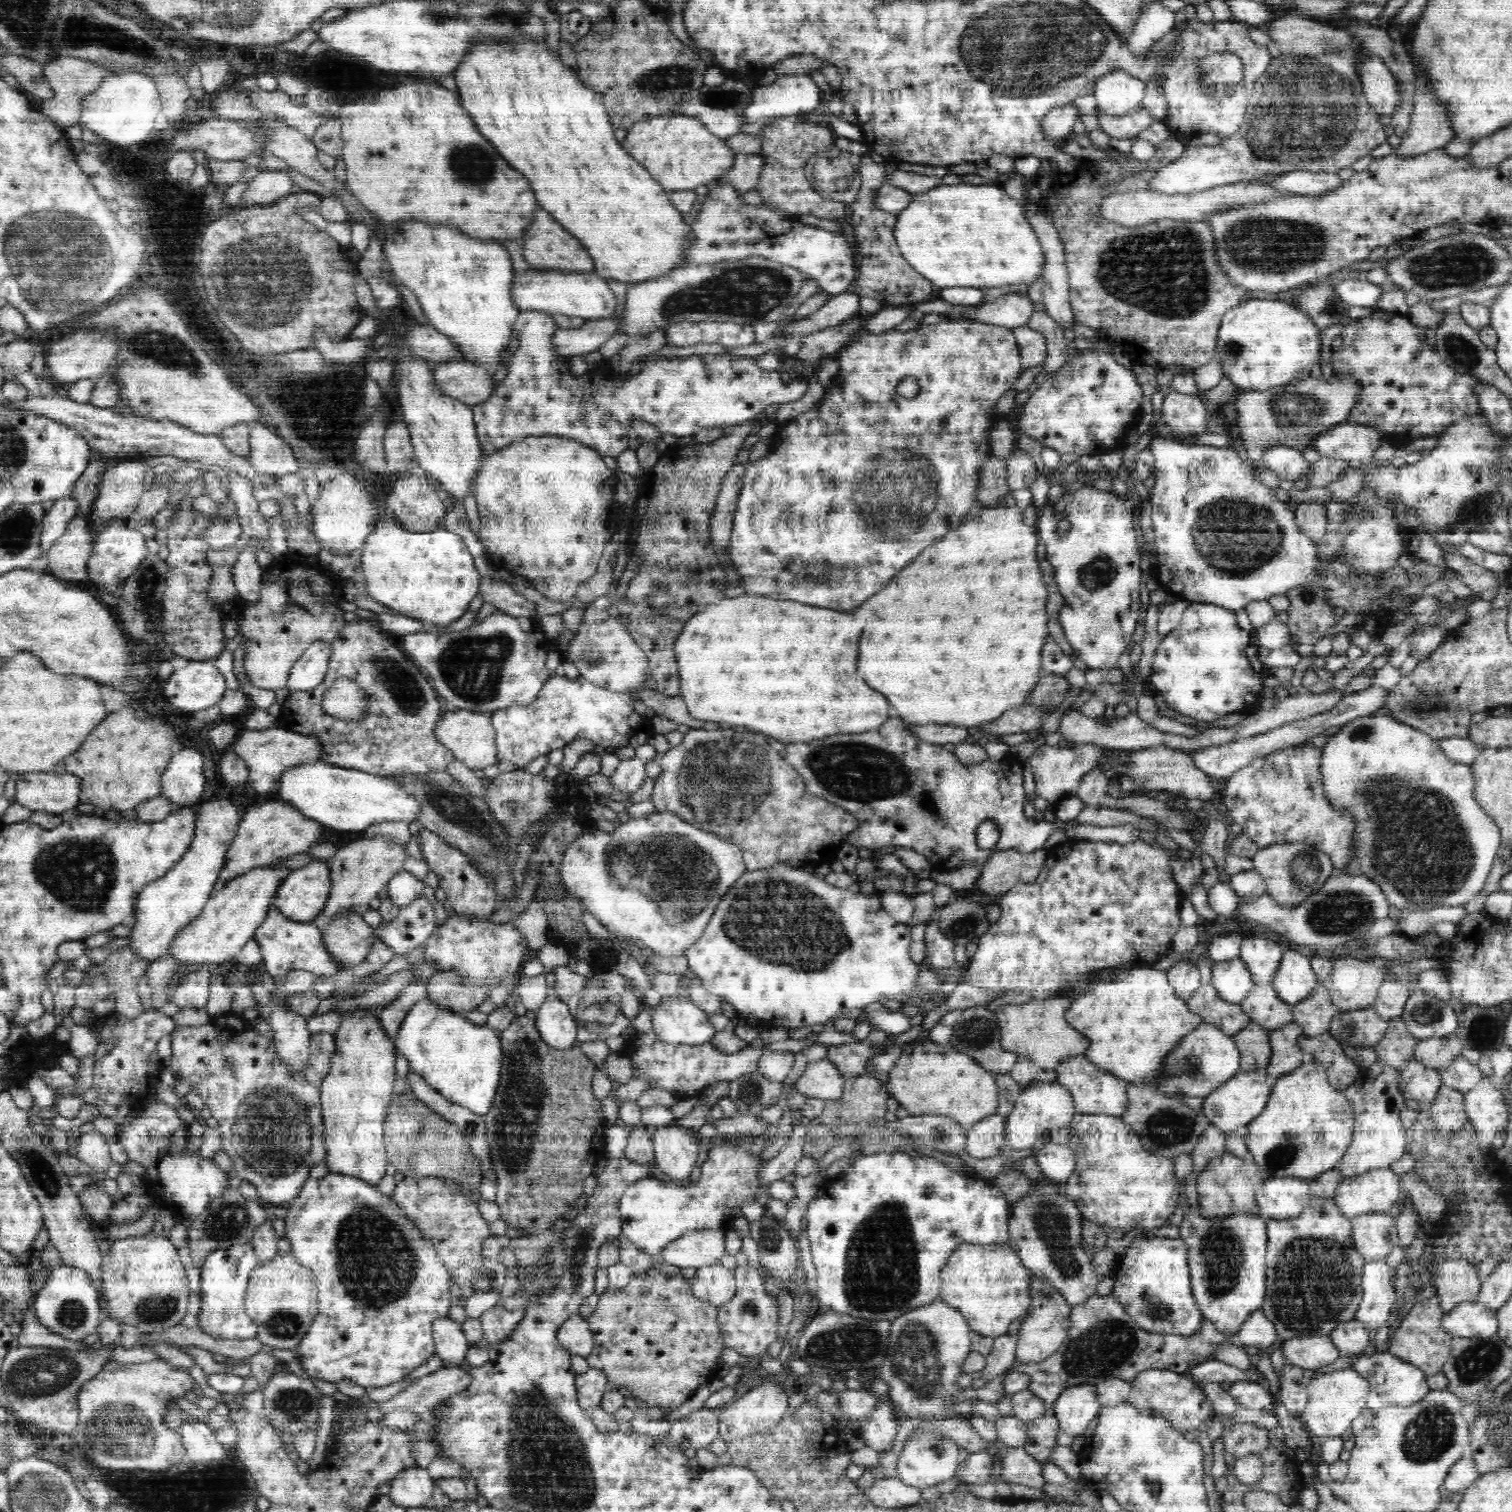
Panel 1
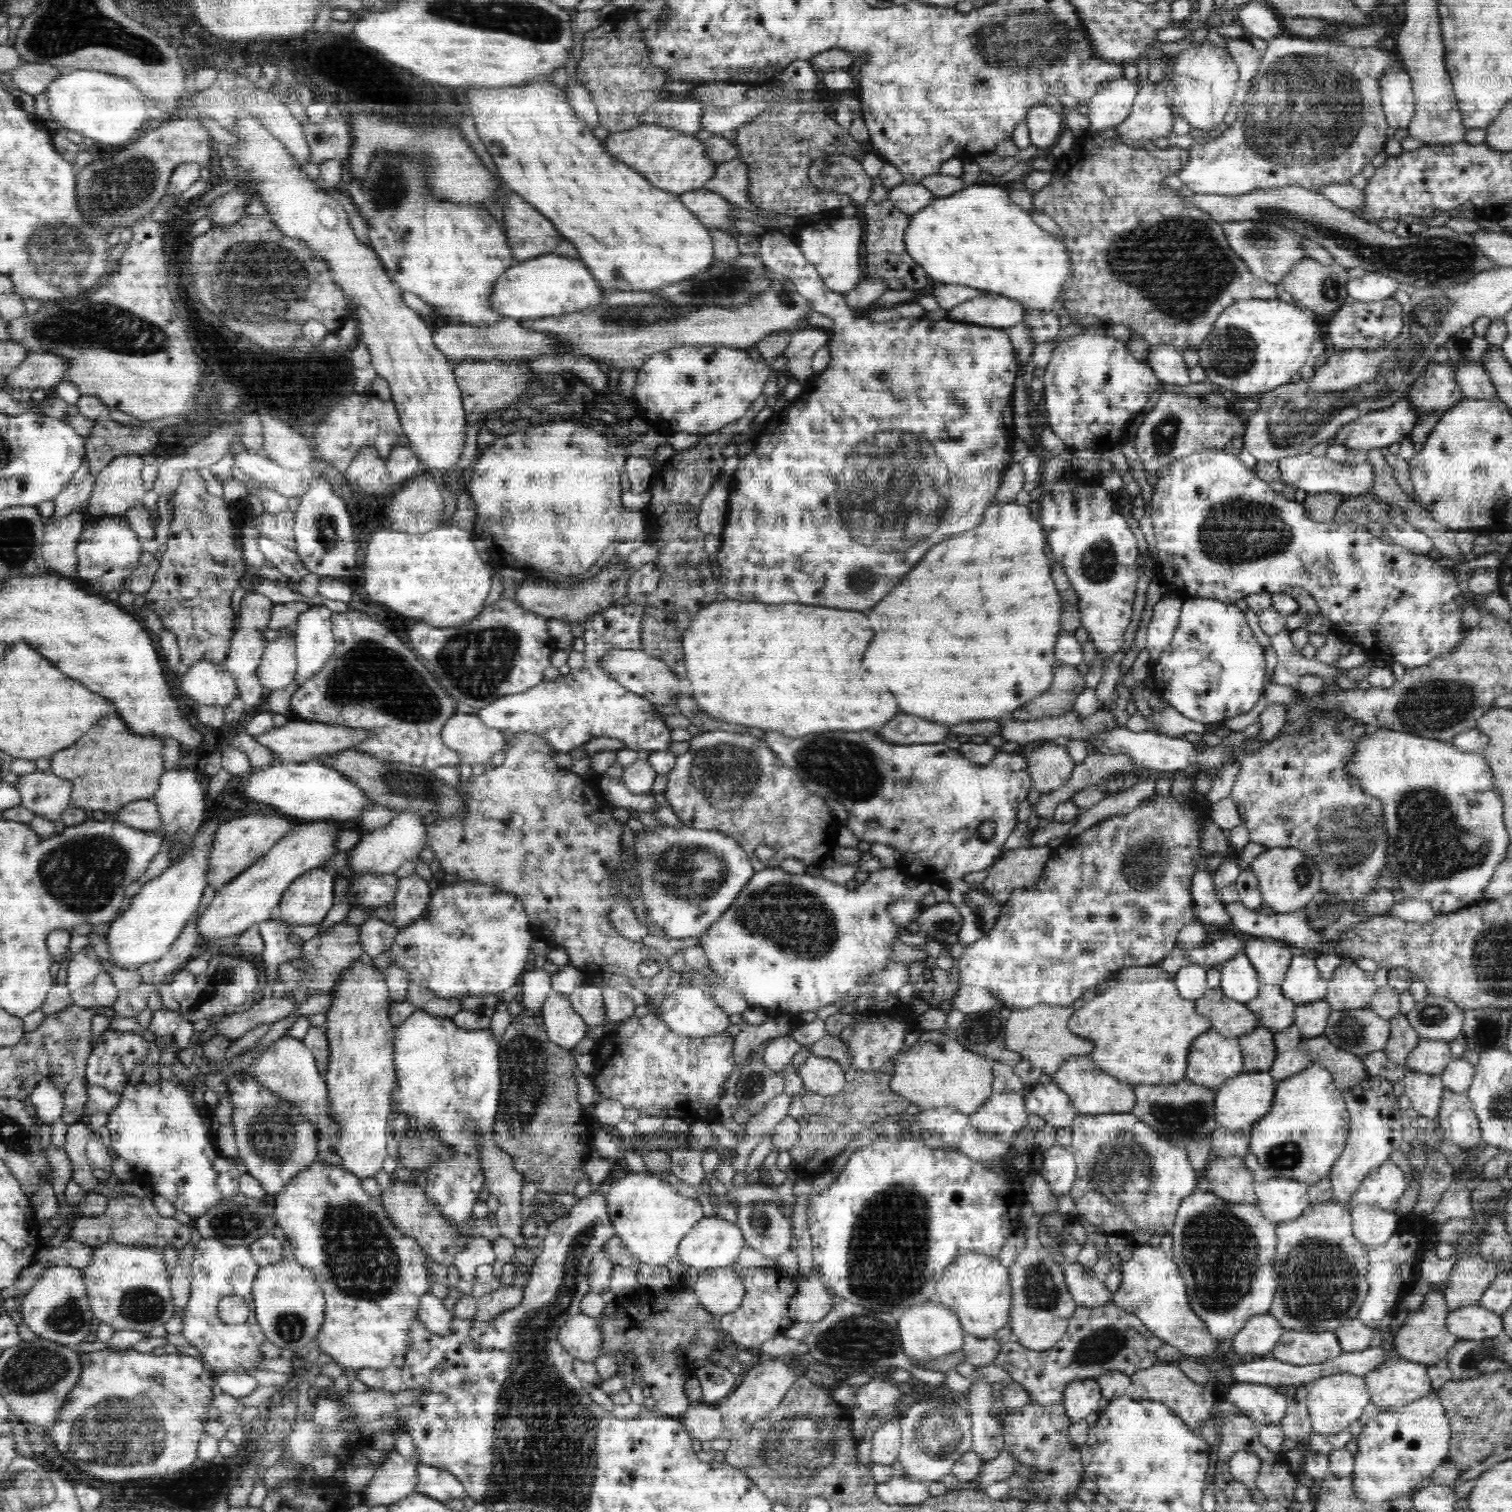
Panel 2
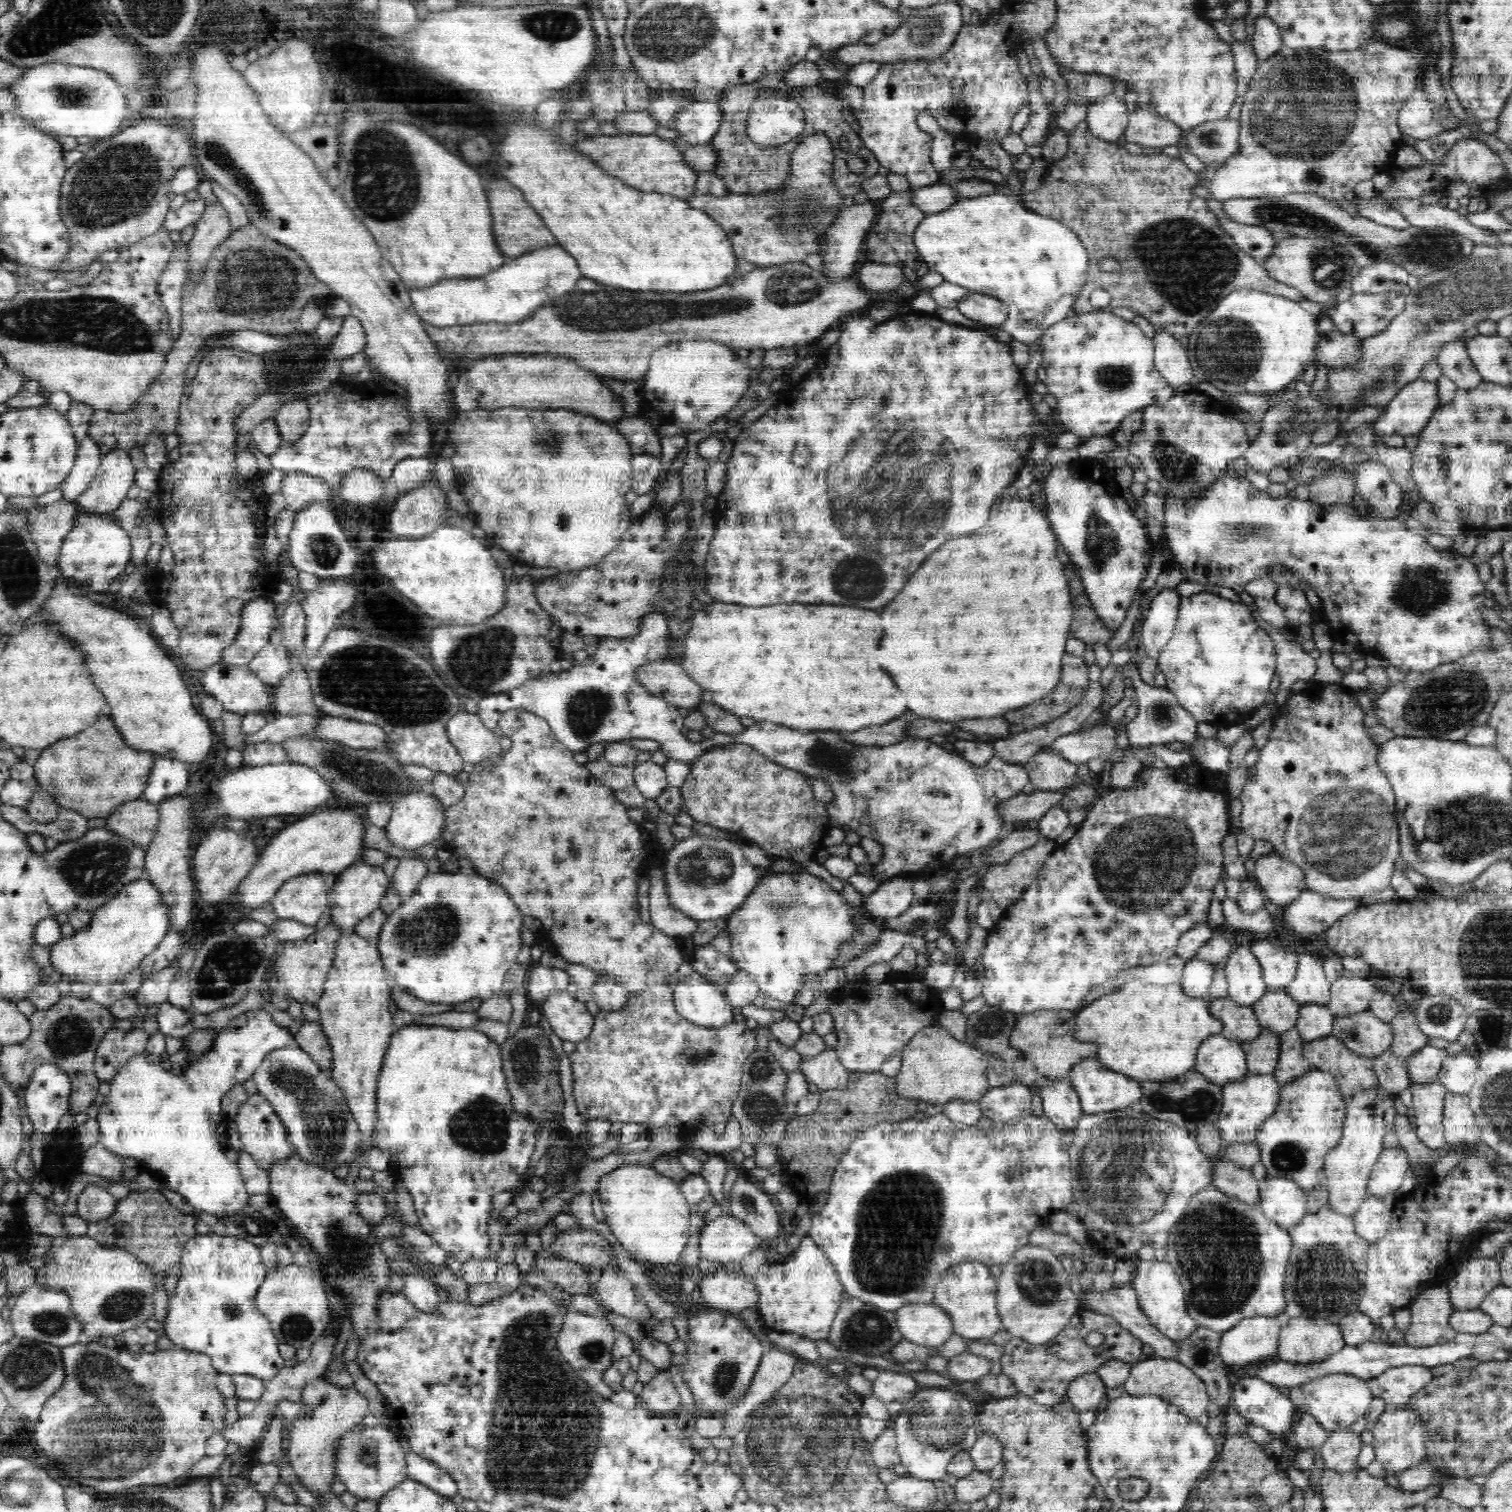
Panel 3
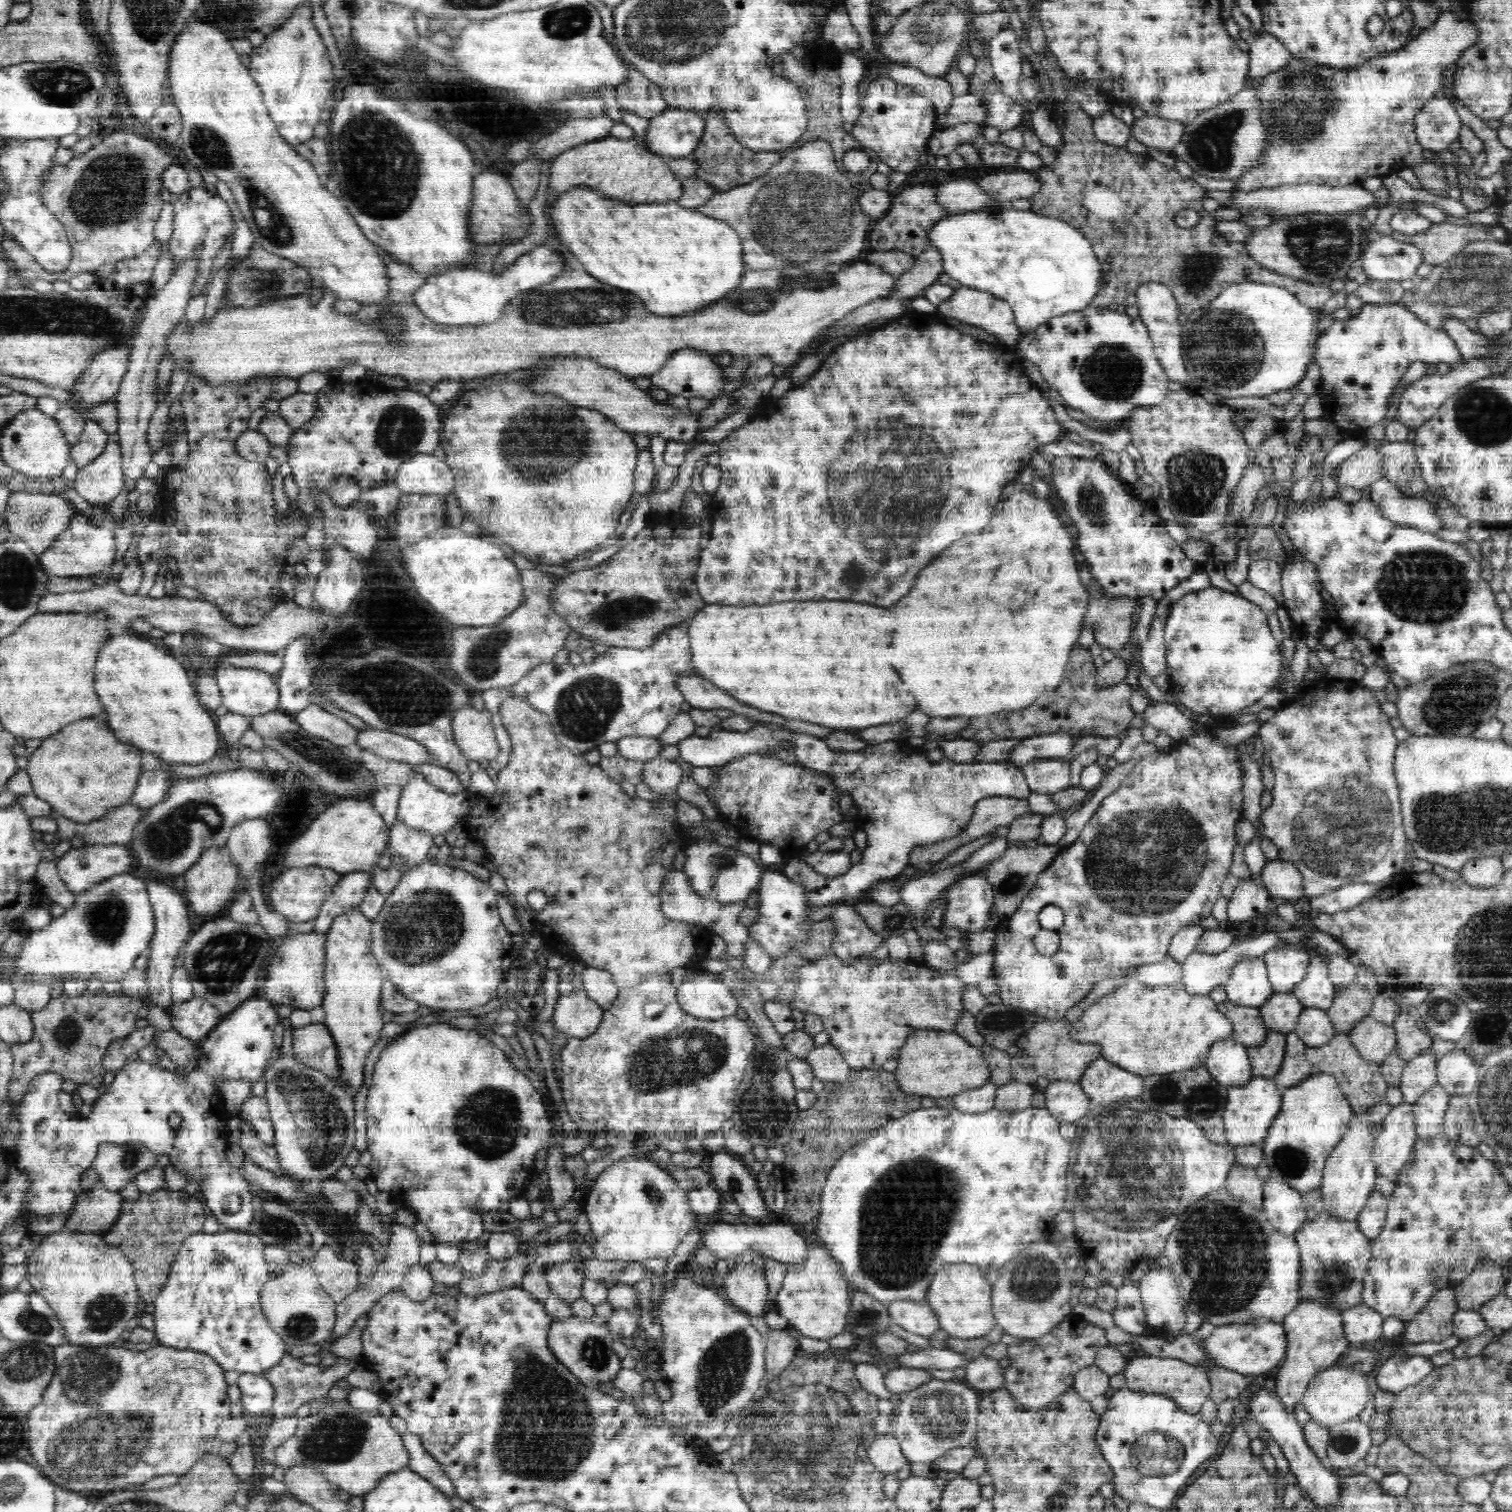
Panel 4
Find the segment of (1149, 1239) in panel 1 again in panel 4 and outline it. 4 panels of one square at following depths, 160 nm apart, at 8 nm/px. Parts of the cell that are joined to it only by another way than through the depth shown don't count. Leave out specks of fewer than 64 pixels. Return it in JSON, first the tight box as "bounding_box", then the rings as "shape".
{"bounding_box":[1138,1268,1186,1331],"shape":[[[1171,1268],[1146,1271],[1140,1278],[1138,1288],[1149,1326],[1182,1331],[1186,1326],[1184,1302],[1180,1302],[1181,1289]]]}

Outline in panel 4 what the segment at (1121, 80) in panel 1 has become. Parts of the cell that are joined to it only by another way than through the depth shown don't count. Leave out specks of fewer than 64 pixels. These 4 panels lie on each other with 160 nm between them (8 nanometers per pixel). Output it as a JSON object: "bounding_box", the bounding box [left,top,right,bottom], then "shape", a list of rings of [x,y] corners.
{"bounding_box":[1093,109,1132,147],"shape":[[[1110,109],[1093,117],[1093,130],[1098,141],[1112,147],[1125,147],[1132,137],[1131,126],[1117,118]]]}

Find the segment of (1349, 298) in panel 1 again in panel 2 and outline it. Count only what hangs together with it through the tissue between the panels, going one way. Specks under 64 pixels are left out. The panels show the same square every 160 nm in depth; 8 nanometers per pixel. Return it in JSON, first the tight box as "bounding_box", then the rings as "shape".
{"bounding_box":[1347,272,1403,302],"shape":[[[1367,272],[1362,278],[1349,280],[1347,294],[1355,301],[1374,302],[1391,297],[1394,292],[1403,288],[1398,281],[1380,272]]]}

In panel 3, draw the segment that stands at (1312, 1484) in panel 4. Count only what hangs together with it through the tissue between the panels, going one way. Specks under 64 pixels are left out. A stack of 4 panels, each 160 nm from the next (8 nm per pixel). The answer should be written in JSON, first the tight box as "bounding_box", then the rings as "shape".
{"bounding_box":[1231,1377,1295,1438],"shape":[[[1258,1377],[1243,1378],[1233,1386],[1231,1400],[1231,1405],[1238,1413],[1247,1418],[1251,1424],[1264,1427],[1275,1438],[1293,1432],[1291,1416],[1295,1412],[1294,1405],[1287,1394],[1280,1392],[1277,1386]]]}

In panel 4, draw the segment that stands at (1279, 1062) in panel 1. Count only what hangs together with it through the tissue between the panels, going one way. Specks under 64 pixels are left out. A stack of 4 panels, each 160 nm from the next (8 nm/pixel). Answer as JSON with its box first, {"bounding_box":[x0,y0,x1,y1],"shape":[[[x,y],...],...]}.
{"bounding_box":[1273,1031,1315,1090],"shape":[[[1293,1031],[1286,1033],[1286,1040],[1285,1058],[1278,1074],[1273,1077],[1277,1086],[1283,1090],[1296,1086],[1315,1073],[1305,1057],[1308,1046],[1302,1039],[1299,1039]]]}

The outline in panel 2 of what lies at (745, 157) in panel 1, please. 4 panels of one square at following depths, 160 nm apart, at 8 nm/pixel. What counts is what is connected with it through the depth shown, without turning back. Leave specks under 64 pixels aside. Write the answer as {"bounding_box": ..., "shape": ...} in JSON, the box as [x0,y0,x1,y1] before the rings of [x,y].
{"bounding_box":[704,159,754,210],"shape":[[[732,159],[716,165],[716,172],[706,181],[704,189],[723,196],[740,208],[754,210],[748,197],[748,165],[742,159]]]}

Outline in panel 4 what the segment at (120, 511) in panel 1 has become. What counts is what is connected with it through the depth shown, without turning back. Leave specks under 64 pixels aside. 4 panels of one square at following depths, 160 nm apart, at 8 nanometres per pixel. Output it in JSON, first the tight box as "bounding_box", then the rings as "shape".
{"bounding_box":[74,439,123,505],"shape":[[[110,439],[100,456],[79,470],[74,483],[78,495],[91,505],[109,504],[123,488],[121,446]]]}

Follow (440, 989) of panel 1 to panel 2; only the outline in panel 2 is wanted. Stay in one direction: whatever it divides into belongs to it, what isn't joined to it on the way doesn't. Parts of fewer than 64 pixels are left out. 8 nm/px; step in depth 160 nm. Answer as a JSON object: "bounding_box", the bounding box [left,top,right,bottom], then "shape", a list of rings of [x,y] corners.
{"bounding_box":[406,984,462,1017],"shape":[[[416,984],[408,987],[406,1002],[414,1004],[418,1011],[430,1013],[432,1016],[454,1017],[462,1010],[462,1002],[458,999],[439,999],[434,992]]]}

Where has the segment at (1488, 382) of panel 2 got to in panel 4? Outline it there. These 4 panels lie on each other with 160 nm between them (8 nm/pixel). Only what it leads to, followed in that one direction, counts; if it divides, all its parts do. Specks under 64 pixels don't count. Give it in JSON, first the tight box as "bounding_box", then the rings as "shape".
{"bounding_box":[1314,303,1464,430],"shape":[[[1401,303],[1366,304],[1358,316],[1345,320],[1335,320],[1332,325],[1321,332],[1315,343],[1314,361],[1319,364],[1321,384],[1318,393],[1323,398],[1324,416],[1338,428],[1361,430],[1380,423],[1388,411],[1388,400],[1395,386],[1412,362],[1437,364],[1444,362],[1456,368],[1464,358],[1458,350],[1457,343],[1440,328],[1430,328]]]}

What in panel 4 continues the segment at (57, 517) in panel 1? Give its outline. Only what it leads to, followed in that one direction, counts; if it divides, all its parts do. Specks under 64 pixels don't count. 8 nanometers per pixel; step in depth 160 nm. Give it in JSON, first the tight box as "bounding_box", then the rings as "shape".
{"bounding_box":[70,420,111,470],"shape":[[[86,420],[80,440],[70,448],[71,458],[79,470],[100,456],[110,439],[111,436],[98,423]]]}

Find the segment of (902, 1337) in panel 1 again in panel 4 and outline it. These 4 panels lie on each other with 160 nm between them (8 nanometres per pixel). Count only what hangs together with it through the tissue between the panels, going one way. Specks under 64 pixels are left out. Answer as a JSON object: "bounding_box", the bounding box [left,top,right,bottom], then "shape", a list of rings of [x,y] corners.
{"bounding_box":[887,1300,940,1338],"shape":[[[894,1300],[887,1304],[888,1313],[893,1322],[906,1332],[919,1334],[930,1338],[940,1330],[938,1317],[934,1314],[934,1309],[928,1305],[926,1300]]]}

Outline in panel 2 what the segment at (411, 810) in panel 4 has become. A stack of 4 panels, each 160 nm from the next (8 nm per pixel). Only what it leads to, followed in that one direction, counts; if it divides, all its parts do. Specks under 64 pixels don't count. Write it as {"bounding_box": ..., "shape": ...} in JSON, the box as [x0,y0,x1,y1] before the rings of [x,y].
{"bounding_box":[348,809,428,876],"shape":[[[409,809],[395,814],[390,824],[366,832],[357,845],[349,850],[348,866],[351,876],[358,876],[360,872],[377,872],[377,874],[393,874],[408,859],[415,859],[426,844],[428,826],[422,822],[422,815],[409,812]]]}

